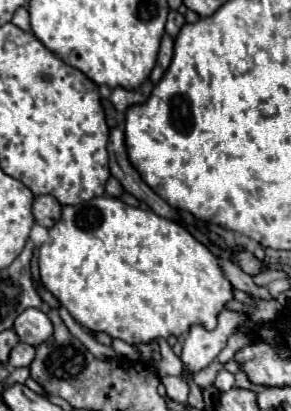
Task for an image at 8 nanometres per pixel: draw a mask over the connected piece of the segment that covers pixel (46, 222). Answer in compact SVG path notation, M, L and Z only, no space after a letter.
M39 195L35 197L35 203L33 203L33 215L35 215L35 221L47 229L51 229L51 225L55 225L55 221L59 221L61 217L61 203L55 201L55 197L51 195Z

